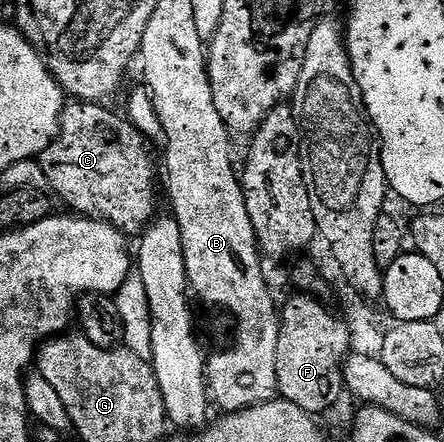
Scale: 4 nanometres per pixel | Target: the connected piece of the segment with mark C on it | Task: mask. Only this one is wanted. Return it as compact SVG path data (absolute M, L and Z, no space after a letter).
M70 102L67 106L64 106L62 119L59 126L59 135L56 137L55 141L41 153L37 159L38 165L42 172L42 178L44 182L49 183L50 187L53 189L52 194L58 199L58 197L65 203L67 203L72 209L70 209L74 214L82 217L88 217L91 220L103 221L107 225L113 226L118 229L120 233L127 237L137 237L140 236L147 225L153 221L156 216L157 211L155 211L155 201L157 199L155 195L155 165L151 159L151 155L147 149L147 139L146 136L141 134L138 128L134 127L128 118L124 116L120 117L105 109L107 108L104 104L98 102Z

